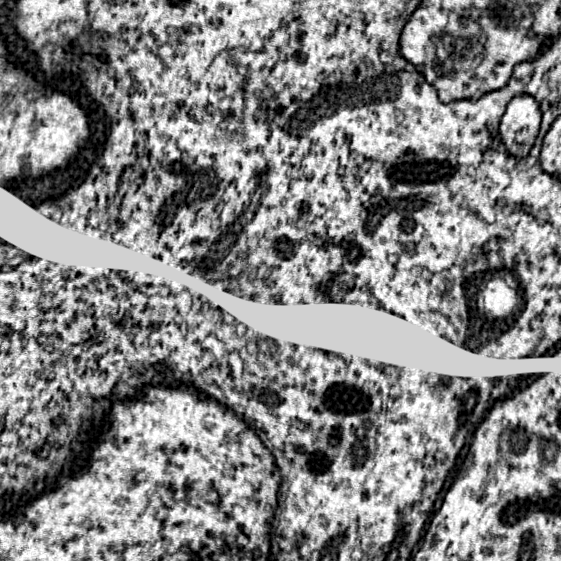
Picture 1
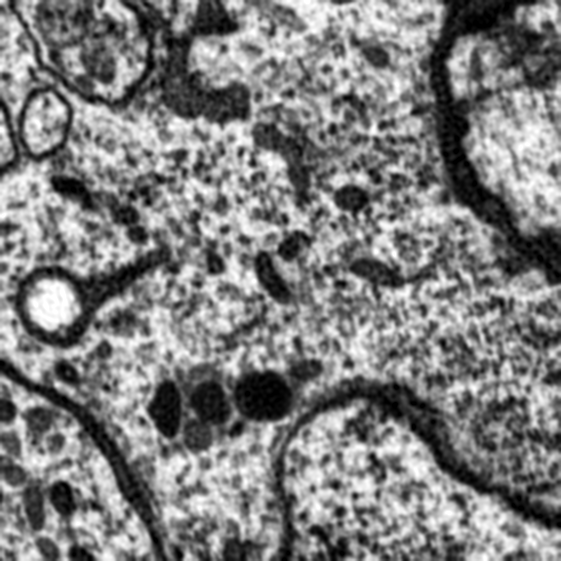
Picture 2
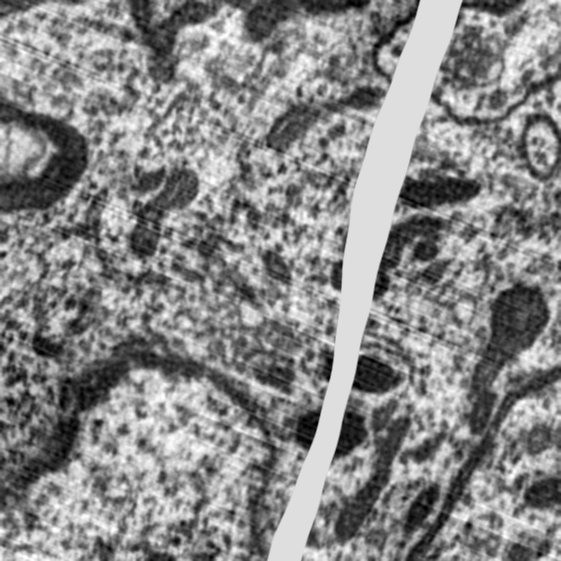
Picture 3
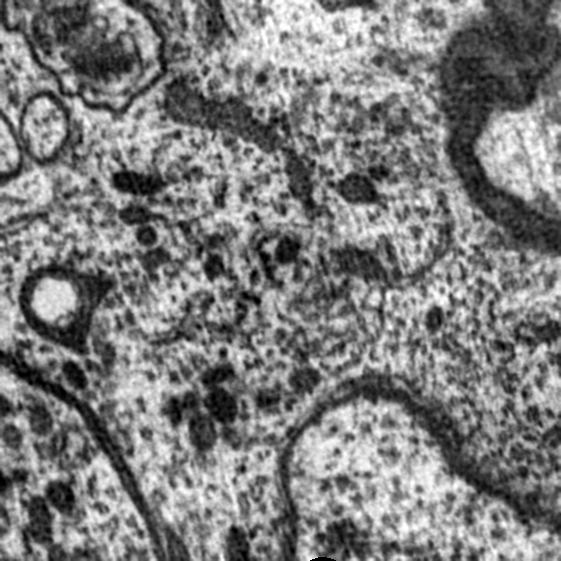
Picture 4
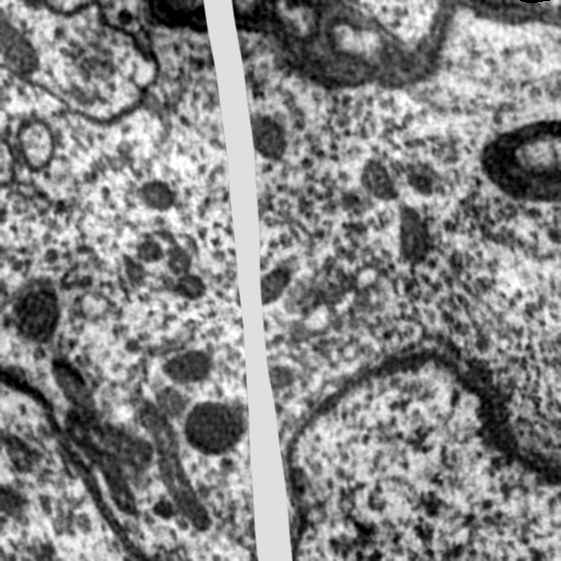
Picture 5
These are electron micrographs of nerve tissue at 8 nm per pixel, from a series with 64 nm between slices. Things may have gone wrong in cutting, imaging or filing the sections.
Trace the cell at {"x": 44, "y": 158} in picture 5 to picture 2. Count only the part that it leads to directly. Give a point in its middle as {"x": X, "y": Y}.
{"x": 45, "y": 119}

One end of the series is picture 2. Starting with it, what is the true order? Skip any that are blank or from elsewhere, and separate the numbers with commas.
2, 4, 1, 3, 5

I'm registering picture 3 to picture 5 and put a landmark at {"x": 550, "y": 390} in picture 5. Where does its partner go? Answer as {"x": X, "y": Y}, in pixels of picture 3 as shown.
{"x": 0, "y": 383}

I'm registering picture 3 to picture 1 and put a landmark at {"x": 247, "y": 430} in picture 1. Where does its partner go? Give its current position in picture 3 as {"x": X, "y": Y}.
{"x": 243, "y": 411}

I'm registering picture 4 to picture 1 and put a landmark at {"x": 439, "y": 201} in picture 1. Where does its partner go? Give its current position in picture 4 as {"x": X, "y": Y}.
{"x": 120, "y": 212}

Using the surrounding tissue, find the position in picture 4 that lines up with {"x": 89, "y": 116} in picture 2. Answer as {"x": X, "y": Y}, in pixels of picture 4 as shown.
{"x": 90, "y": 116}

